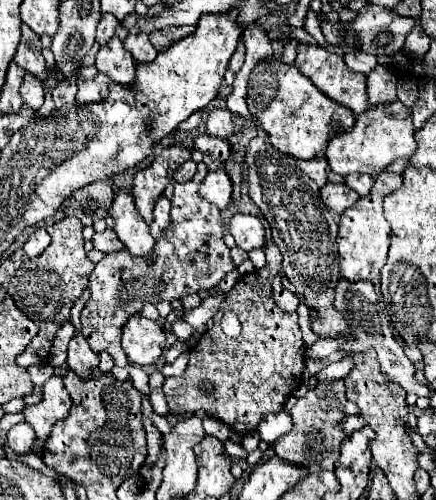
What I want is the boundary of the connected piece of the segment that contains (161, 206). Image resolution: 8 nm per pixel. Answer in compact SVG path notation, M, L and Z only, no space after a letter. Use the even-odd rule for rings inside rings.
M161 196L155 204L155 222L159 224L161 230L165 230L165 226L169 226L169 222L171 222L169 206L171 206L171 202L167 200L167 196Z

